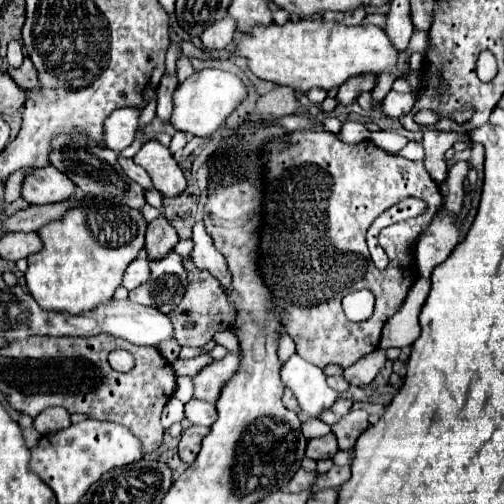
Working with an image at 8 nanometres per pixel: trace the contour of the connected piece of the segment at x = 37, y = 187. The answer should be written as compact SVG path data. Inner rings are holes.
M49 164L27 172L21 186L21 198L29 204L55 204L69 200L75 190L77 186L63 172Z

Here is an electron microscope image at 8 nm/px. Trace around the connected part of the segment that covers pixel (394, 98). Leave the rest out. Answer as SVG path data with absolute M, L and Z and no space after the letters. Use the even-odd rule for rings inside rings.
M391 90L385 100L381 102L381 112L385 116L391 116L391 118L401 118L403 114L411 112L415 104L415 96L413 94L399 94L395 90Z

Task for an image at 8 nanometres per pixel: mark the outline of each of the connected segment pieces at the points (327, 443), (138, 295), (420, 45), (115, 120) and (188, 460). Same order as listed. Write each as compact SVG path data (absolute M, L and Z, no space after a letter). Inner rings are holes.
M333 434L321 436L321 438L313 438L307 442L307 456L313 460L325 460L325 458L333 458L337 452L337 440L333 438Z
M169 252L169 256L161 260L151 260L149 270L149 280L131 290L129 300L145 306L155 306L157 310L171 314L181 302L187 288L183 258L177 252Z
M415 30L415 32L413 32L413 36L411 36L409 46L413 48L413 52L419 52L419 54L427 56L427 50L429 50L429 38L427 38L427 32Z
M119 108L113 110L111 116L105 120L105 132L103 132L103 146L121 152L127 148L137 132L141 112L135 108Z
M189 426L181 440L179 440L179 446L177 446L177 452L179 452L179 458L185 462L185 464L193 464L197 454L199 454L199 448L201 448L201 440L209 434L209 428L205 426Z

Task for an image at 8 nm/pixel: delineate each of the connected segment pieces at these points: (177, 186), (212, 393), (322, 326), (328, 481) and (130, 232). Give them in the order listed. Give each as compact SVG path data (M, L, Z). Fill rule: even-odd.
M149 140L135 156L135 164L145 168L145 172L151 176L155 190L159 190L163 196L177 196L187 188L187 180L173 160L169 148L159 144L157 140Z
M229 352L225 358L205 366L197 376L193 376L193 386L195 386L193 398L215 402L219 398L223 384L237 372L239 362L241 362L241 356Z
M323 130L293 132L287 142L281 140L269 142L265 146L263 160L265 160L265 202L263 202L265 222L261 228L261 244L259 244L261 276L265 284L271 288L275 300L287 312L283 322L287 334L297 346L297 354L319 368L325 368L327 364L339 364L341 368L349 368L359 358L379 348L377 344L383 324L403 304L407 292L411 290L417 278L413 256L411 260L405 260L405 266L387 266L385 270L375 268L365 244L365 232L381 212L385 212L387 208L409 196L421 198L427 204L431 220L441 208L439 186L431 180L421 160L413 162L397 158L377 148L371 140L349 146L341 142L335 134ZM363 288L375 294L377 302L373 316L363 322L351 322L343 314L341 300L345 294Z
M333 466L327 474L317 474L317 480L311 488L311 492L317 492L317 490L323 490L323 488L339 488L343 482L347 482L351 478L351 470L349 466Z
M85 194L81 198L85 200L81 208L73 208L73 212L65 212L61 220L53 220L53 224L37 230L43 248L27 256L27 288L45 310L79 314L101 302L109 302L113 292L121 286L125 268L145 246L147 222L141 210L113 204L113 200L101 196Z

